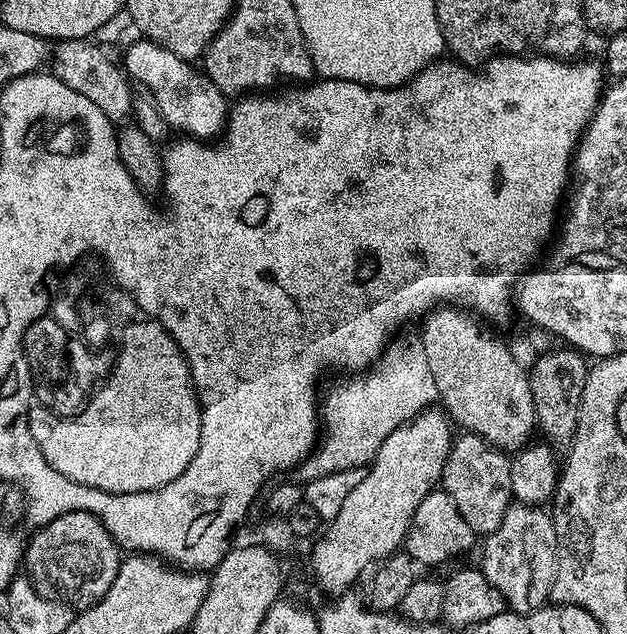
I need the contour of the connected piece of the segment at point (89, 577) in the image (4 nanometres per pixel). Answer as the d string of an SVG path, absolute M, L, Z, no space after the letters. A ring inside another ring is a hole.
M82 510L67 512L47 525L34 529L32 533L33 539L30 542L28 539L23 550L23 566L29 569L27 577L43 597L66 603L73 608L84 608L96 604L107 588L111 588L123 561L123 551L98 518Z

